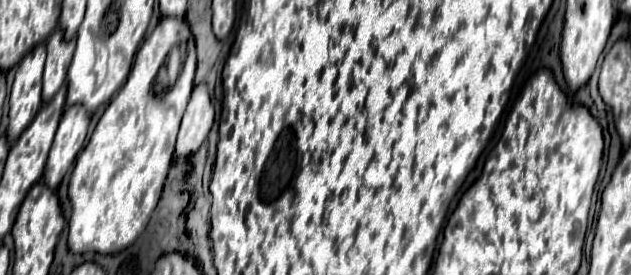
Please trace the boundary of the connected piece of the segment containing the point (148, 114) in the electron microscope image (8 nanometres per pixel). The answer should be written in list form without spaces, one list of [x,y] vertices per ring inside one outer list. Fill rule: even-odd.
[[[161,19],[161,23],[137,51],[127,83],[109,103],[87,147],[77,157],[69,181],[71,219],[67,247],[71,253],[91,251],[101,255],[117,255],[131,247],[135,239],[145,231],[151,213],[159,203],[173,161],[179,123],[194,87],[197,53],[191,36],[186,19]],[[187,40],[186,57],[177,85],[171,87],[165,95],[155,95],[153,81],[167,53],[171,51],[171,47]]]

